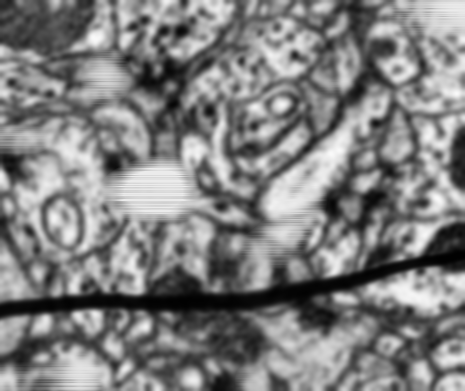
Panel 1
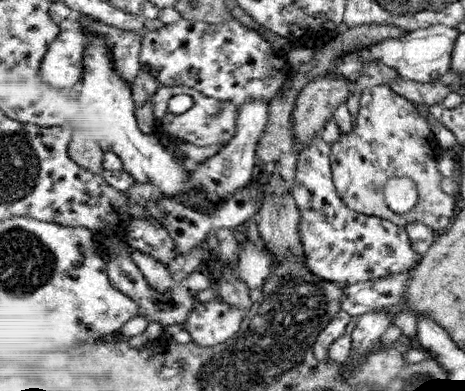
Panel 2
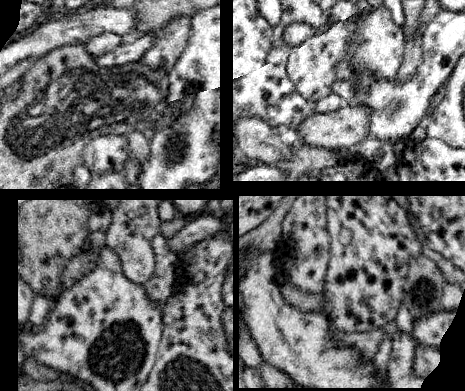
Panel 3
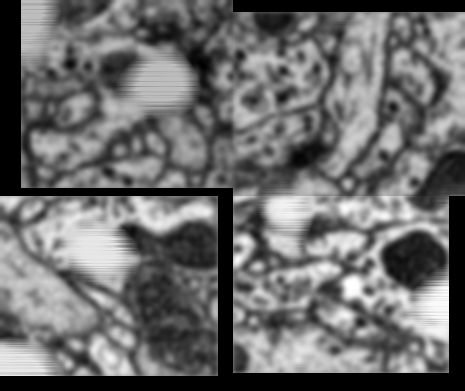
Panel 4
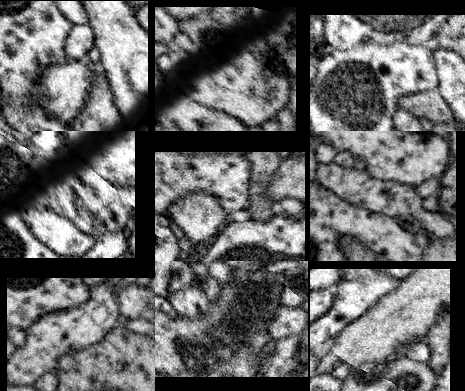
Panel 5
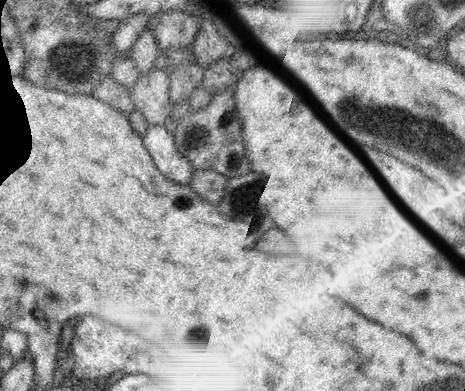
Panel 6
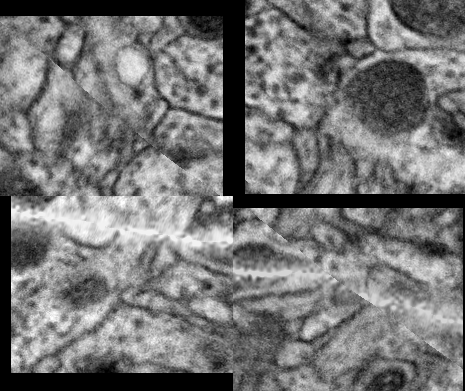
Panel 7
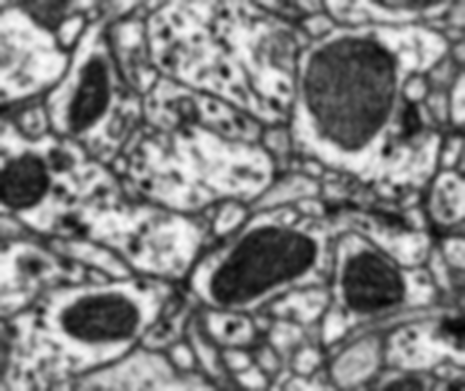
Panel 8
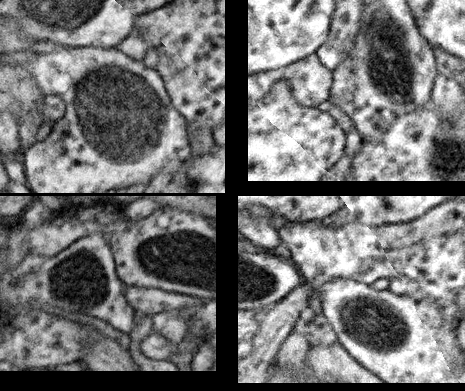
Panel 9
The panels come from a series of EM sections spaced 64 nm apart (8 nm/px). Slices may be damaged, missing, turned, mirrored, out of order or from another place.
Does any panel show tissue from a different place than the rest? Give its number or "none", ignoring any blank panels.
6

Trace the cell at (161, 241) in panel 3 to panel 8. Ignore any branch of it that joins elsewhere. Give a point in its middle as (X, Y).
(93, 256)

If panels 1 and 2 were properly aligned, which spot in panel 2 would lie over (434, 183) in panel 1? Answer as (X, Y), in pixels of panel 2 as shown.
(48, 189)

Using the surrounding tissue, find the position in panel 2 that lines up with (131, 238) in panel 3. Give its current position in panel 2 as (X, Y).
(153, 301)

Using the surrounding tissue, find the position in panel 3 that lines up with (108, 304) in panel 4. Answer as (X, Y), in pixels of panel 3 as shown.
(140, 47)

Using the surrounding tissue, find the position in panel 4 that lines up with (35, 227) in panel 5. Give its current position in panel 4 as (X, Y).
(367, 241)

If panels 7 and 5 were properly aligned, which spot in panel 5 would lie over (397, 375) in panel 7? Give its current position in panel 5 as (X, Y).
(411, 376)

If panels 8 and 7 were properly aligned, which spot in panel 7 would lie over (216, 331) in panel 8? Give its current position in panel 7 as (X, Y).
(193, 285)

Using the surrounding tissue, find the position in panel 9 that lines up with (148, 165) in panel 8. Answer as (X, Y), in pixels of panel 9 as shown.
(324, 137)

